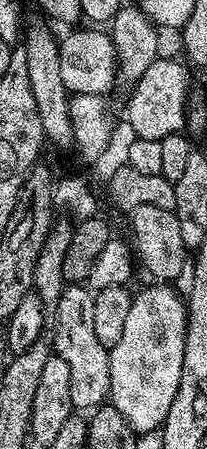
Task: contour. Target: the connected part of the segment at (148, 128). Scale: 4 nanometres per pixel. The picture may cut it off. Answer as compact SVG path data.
M159 57L152 65L148 65L144 77L140 77L129 88L130 100L126 103L126 123L134 130L133 134L137 138L158 141L169 135L179 134L185 128L188 110L186 98L190 95L190 75L186 72L187 64L182 63L177 63L174 59Z

